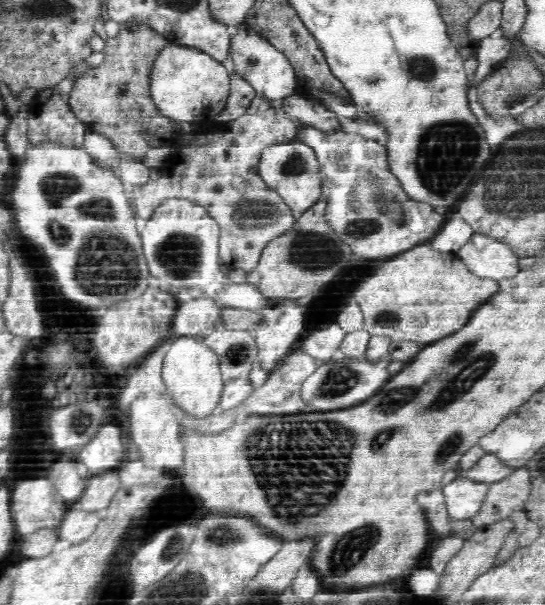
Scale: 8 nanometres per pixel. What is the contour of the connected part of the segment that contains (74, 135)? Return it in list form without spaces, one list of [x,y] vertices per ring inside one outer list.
[[[57,84],[35,91],[28,103],[28,139],[30,142],[51,139],[67,145],[84,144],[88,127],[63,101]]]

